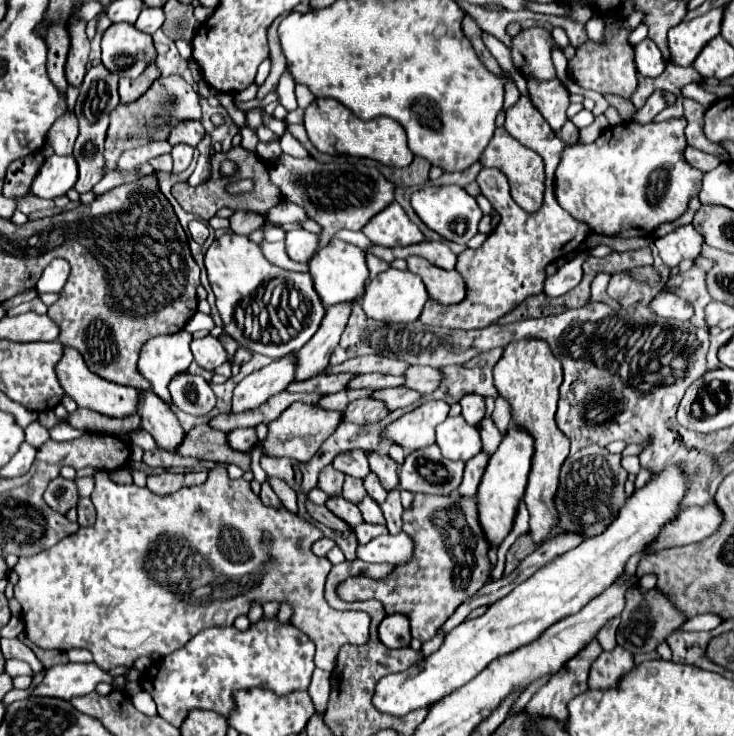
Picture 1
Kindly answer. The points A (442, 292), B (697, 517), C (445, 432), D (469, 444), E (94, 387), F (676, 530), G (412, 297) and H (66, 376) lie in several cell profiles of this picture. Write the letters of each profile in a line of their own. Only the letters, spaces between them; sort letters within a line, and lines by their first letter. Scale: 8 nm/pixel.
A
B F
C D
E H
G

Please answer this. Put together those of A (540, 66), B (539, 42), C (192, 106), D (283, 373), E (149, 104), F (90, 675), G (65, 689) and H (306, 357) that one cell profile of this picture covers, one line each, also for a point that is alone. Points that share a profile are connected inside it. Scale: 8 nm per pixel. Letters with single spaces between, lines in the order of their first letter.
A B
C E
D
F G
H

